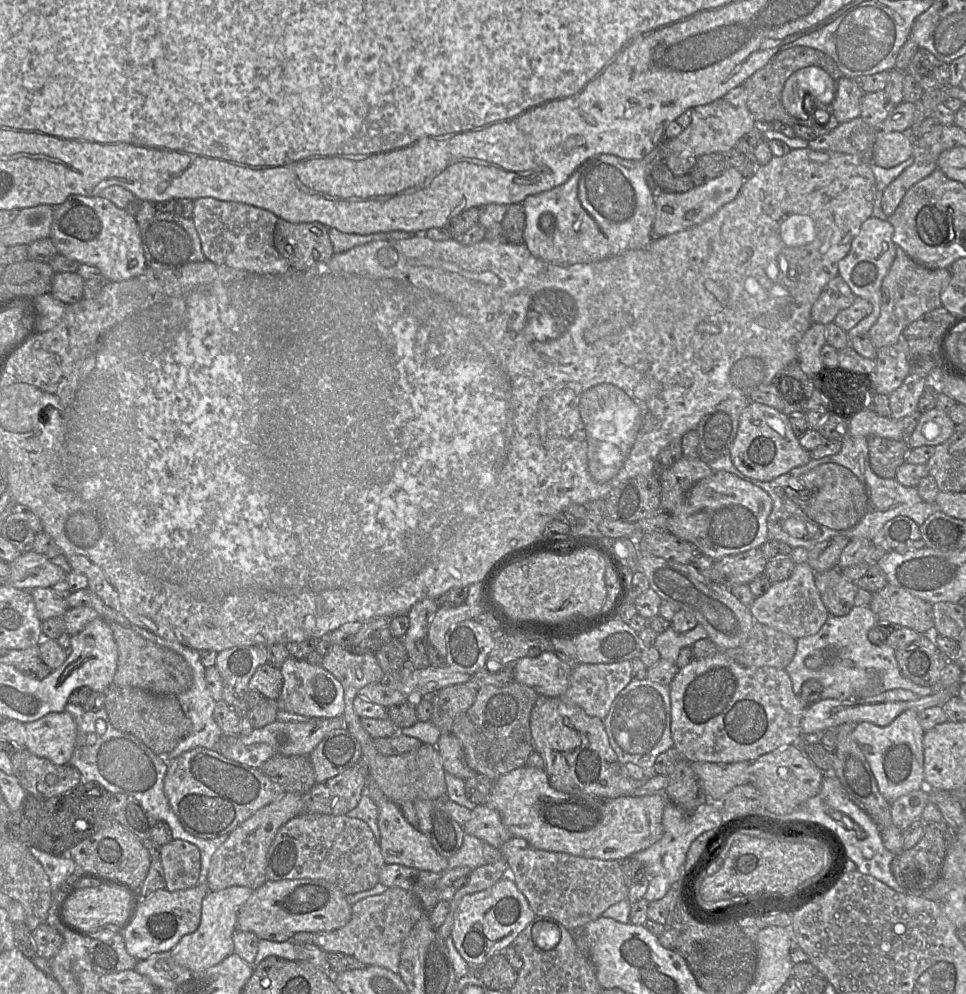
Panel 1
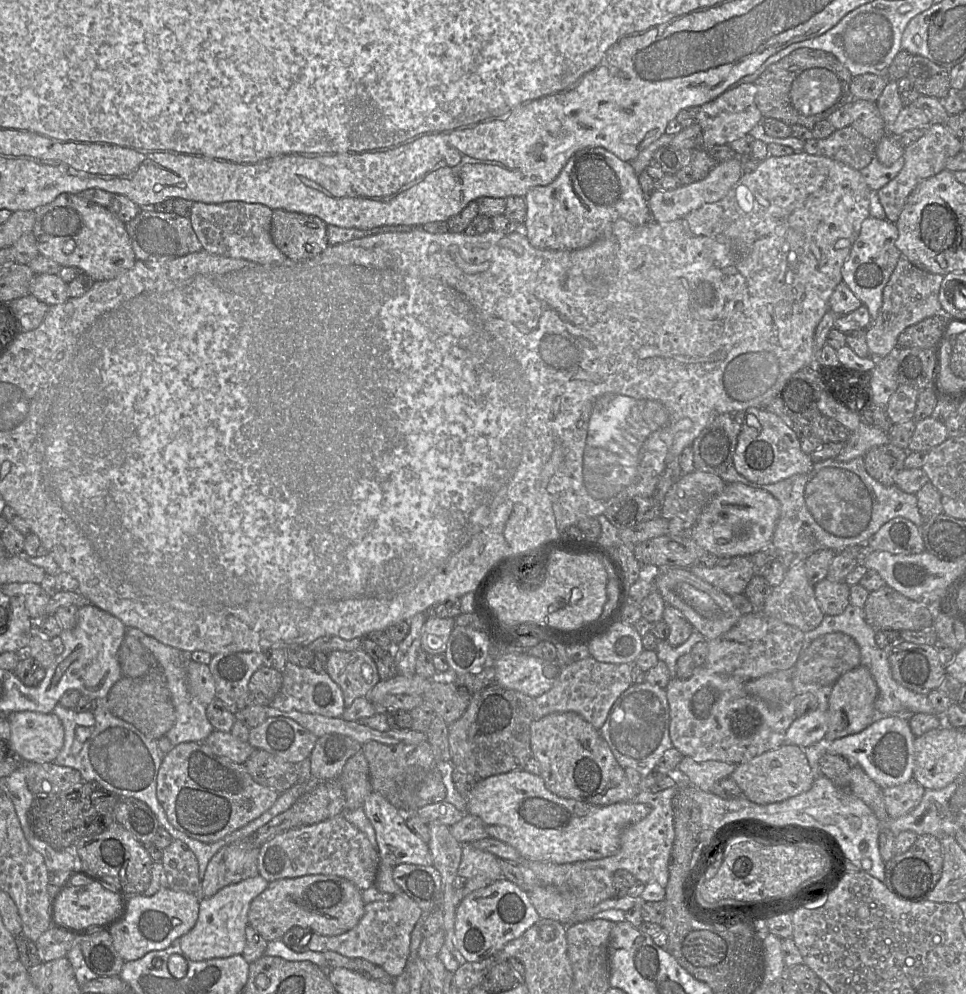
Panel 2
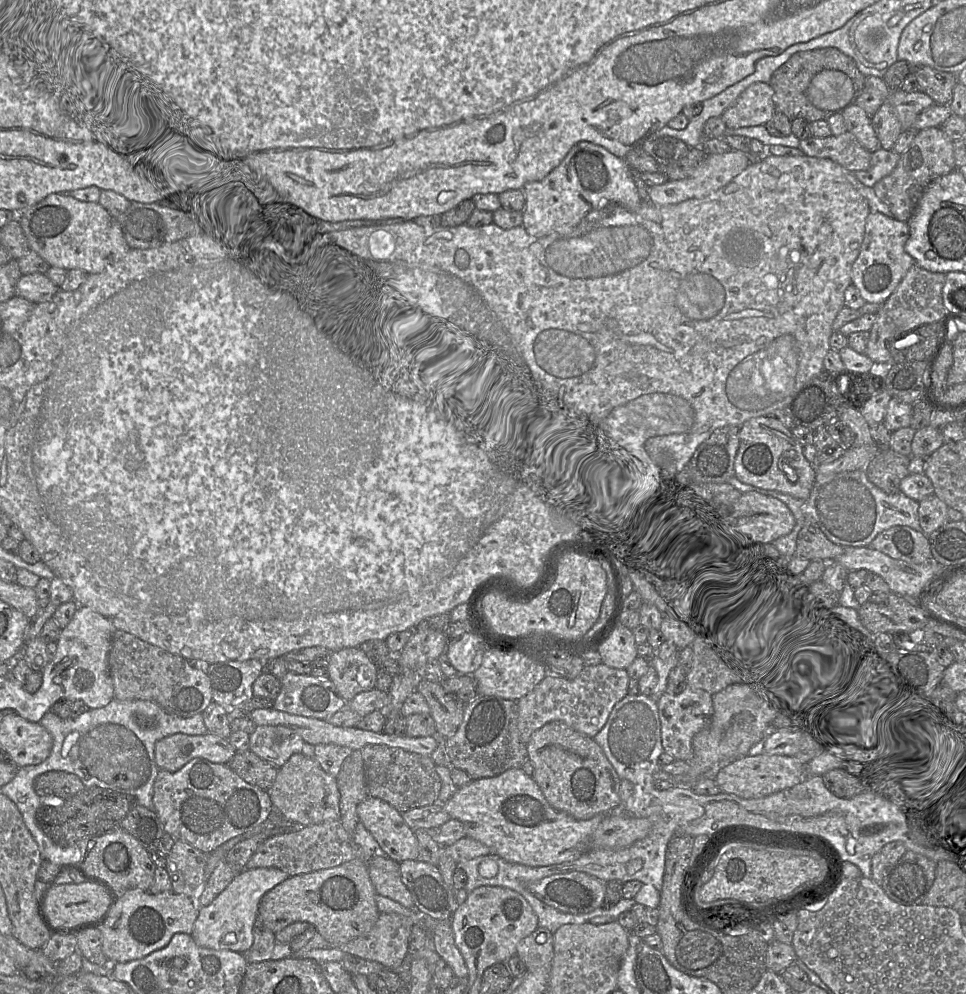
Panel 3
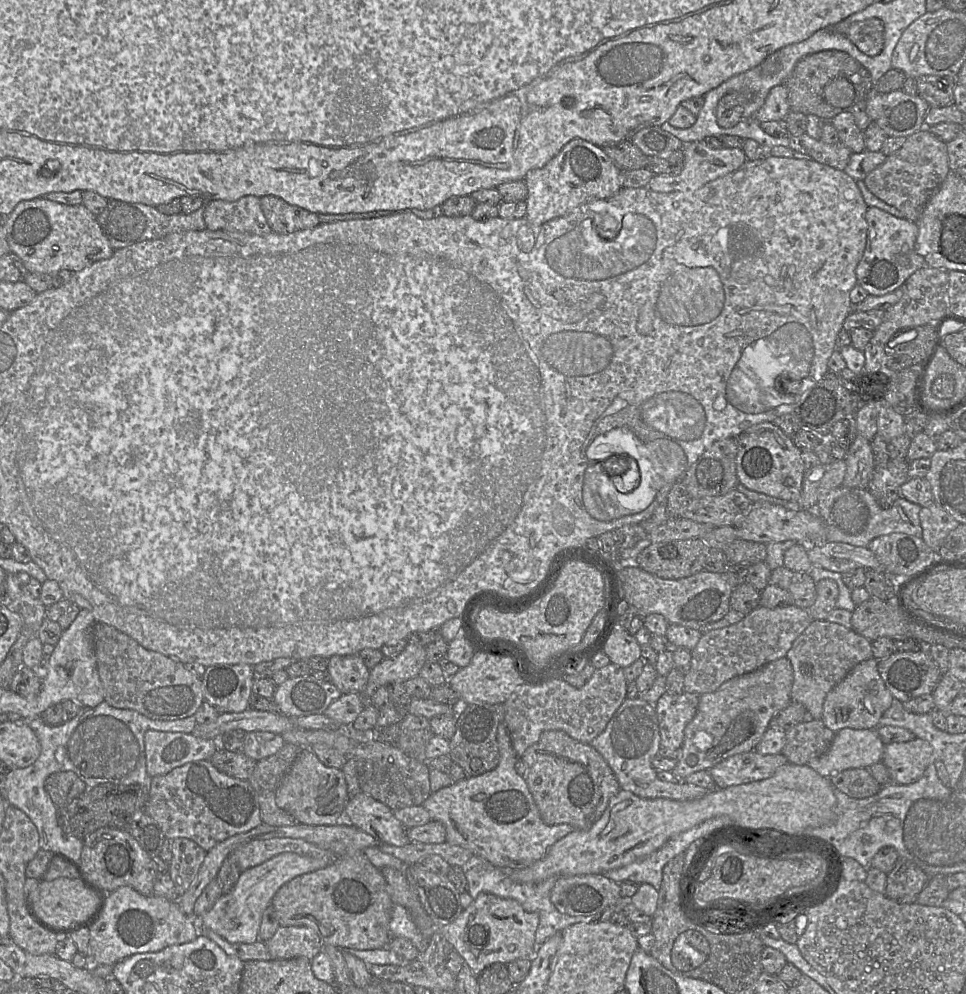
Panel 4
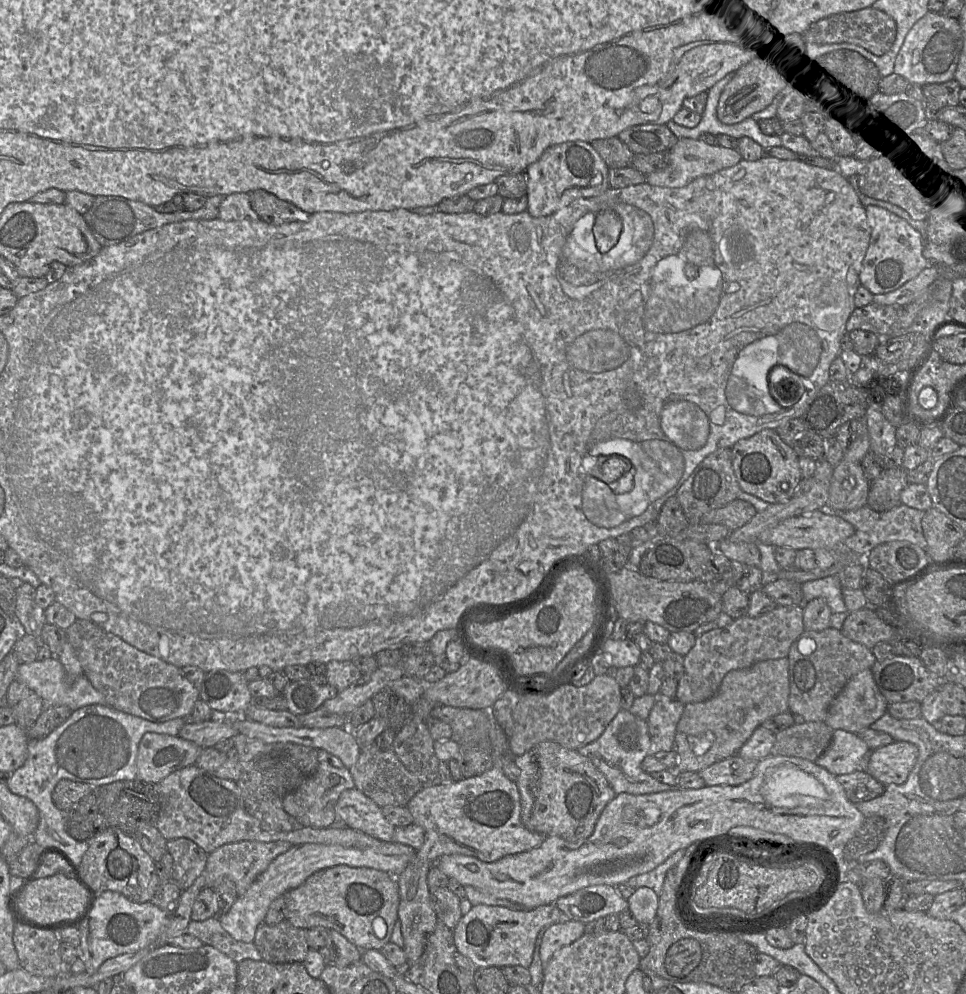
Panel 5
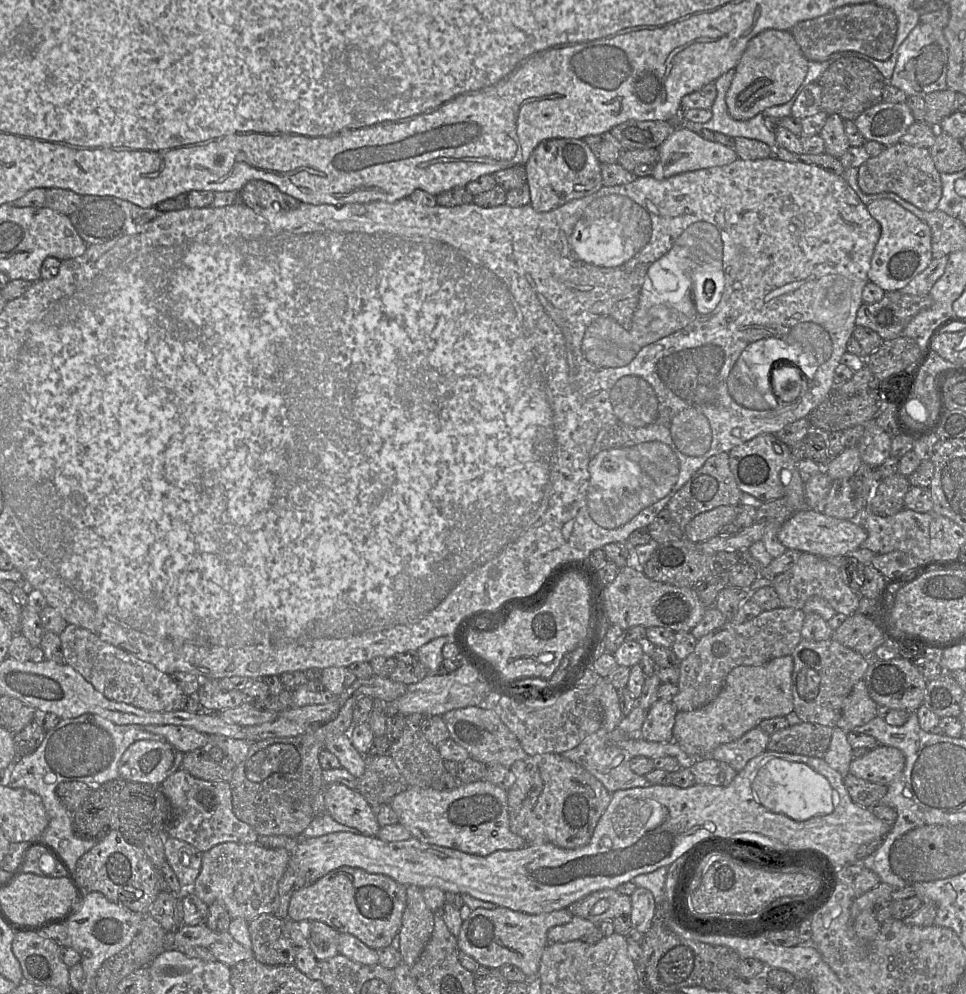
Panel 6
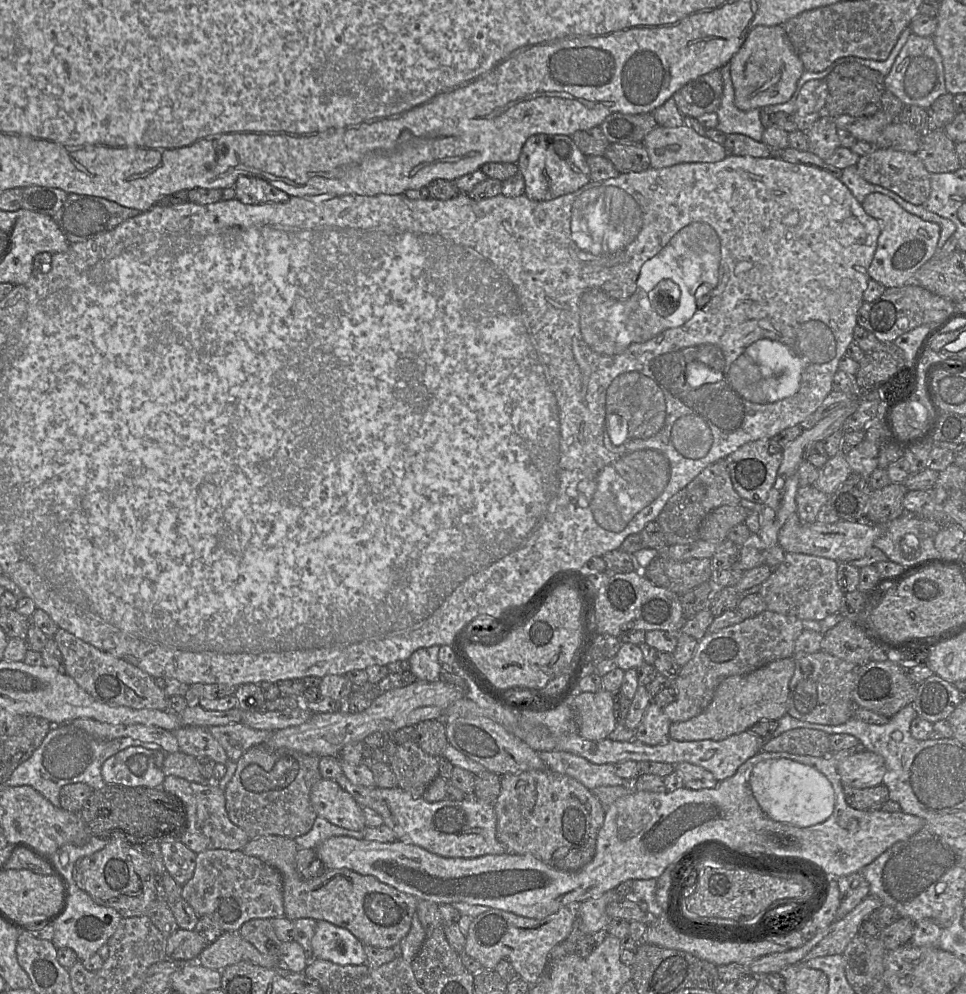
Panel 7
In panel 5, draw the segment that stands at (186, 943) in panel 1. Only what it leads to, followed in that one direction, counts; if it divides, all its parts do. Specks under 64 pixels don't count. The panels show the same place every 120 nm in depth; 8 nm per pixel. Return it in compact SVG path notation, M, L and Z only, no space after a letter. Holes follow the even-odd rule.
M305 843L293 845L287 852L277 856L251 884L248 890L239 896L229 911L219 916L221 926L235 940L245 943L254 942L257 927L264 922L267 910L276 898L283 896L291 889L302 885L312 874L337 865L350 867L368 867L399 876L415 856L384 855L373 849L346 848L340 845Z

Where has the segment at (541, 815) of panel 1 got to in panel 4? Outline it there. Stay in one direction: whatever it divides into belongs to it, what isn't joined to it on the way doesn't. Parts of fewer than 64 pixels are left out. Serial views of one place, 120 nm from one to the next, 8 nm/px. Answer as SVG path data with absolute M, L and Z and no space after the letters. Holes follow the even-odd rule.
M503 721L497 729L499 763L493 770L454 782L431 793L422 804L433 821L441 822L446 830L446 842L469 850L475 858L483 859L500 869L522 869L540 860L558 840L575 829L568 824L549 826L541 820L537 806L522 776L515 771L517 755L512 747L508 728Z

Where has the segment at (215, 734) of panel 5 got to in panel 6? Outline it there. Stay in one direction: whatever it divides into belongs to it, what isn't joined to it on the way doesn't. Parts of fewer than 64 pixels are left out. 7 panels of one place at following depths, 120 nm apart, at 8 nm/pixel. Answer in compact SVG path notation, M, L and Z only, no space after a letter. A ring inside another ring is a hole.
M142 725L145 730L164 737L165 741L182 753L208 748L209 736L182 725Z

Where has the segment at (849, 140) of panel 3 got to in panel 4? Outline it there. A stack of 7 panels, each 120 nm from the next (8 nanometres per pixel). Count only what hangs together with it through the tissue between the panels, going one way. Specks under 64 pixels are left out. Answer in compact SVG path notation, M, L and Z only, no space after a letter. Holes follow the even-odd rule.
M808 134L790 135L789 139L791 149L807 154L811 159L838 170L845 169L853 152L841 142L828 144Z

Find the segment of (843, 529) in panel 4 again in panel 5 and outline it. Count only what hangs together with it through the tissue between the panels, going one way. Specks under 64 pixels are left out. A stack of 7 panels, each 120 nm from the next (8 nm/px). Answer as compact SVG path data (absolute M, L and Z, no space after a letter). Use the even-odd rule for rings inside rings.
M903 503L885 512L877 512L868 505L849 511L834 511L829 507L820 510L830 515L837 515L854 526L855 533L844 541L843 546L860 556L867 556L878 545L892 541L908 541L926 550L927 542L921 524L925 515L923 510L911 508Z

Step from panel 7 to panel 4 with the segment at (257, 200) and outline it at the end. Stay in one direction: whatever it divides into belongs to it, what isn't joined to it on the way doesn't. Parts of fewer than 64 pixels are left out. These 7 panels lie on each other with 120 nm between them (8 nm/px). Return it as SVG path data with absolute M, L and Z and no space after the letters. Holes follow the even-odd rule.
M267 195L260 198L264 216L275 233L286 234L316 227L318 214L292 205L281 198Z

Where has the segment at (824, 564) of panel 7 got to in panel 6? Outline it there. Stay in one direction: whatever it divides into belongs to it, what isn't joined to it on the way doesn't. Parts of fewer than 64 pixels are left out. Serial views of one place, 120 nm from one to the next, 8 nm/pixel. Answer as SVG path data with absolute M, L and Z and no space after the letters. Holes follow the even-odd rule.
M802 553L789 570L774 577L772 586L780 599L781 607L803 609L807 600L820 597L837 613L848 617L857 612L860 601L859 592L853 591L843 582L839 568L829 563L827 559L811 553Z

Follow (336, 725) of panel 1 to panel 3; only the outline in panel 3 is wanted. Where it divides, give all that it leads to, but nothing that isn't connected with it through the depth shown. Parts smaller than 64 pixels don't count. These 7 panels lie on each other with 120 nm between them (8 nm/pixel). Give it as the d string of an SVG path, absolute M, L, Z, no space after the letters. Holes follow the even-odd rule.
M256 726L249 735L249 750L277 768L283 766L292 755L302 753L304 744L299 734L284 726Z

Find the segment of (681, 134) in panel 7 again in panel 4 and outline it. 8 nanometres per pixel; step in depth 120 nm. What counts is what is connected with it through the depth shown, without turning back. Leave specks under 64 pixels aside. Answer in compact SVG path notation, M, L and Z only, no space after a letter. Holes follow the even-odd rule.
M704 141L683 143L684 166L678 175L655 174L647 187L659 193L685 192L697 190L707 183L723 177L739 169L747 158L742 149L727 148L714 149L708 147Z

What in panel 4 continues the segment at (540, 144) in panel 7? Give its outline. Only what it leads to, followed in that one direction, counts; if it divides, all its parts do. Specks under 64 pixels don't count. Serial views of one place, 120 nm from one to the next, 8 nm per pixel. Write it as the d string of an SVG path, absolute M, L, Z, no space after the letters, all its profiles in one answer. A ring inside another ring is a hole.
M584 139L568 142L545 166L530 170L523 181L528 191L526 218L534 225L568 215L580 205L609 198L622 188L621 170L602 147Z

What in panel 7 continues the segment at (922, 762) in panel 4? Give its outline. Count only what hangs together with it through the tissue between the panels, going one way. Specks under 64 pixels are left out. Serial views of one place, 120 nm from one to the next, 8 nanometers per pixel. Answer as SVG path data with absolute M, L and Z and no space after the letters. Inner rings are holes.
M865 750L838 761L838 773L844 787L870 788L883 783L887 771L885 759Z

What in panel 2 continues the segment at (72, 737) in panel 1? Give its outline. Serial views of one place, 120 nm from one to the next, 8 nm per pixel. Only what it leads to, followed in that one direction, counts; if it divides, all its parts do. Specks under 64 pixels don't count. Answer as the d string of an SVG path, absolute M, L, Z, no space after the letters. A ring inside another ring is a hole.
M13 712L9 719L12 753L21 762L52 763L64 744L64 728L54 713Z

